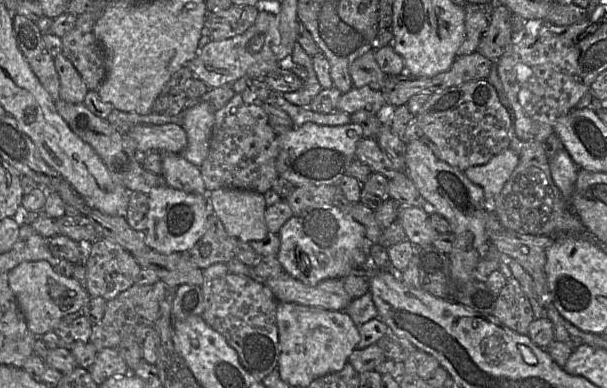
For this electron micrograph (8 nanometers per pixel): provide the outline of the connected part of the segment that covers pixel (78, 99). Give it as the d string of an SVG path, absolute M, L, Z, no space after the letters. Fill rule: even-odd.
M63 54L54 56L54 66L59 77L61 99L71 104L82 104L89 89L75 67Z

